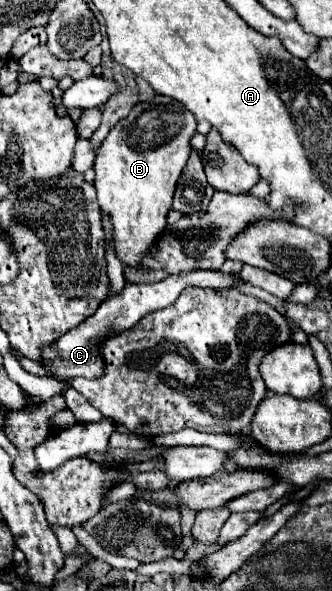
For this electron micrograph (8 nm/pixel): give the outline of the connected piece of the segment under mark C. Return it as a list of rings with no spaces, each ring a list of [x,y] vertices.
[[[216,270],[216,272],[184,272],[184,276],[168,276],[154,284],[126,284],[122,292],[106,298],[104,304],[100,304],[100,308],[88,320],[84,320],[84,324],[78,324],[76,328],[72,328],[72,332],[66,332],[64,336],[60,336],[56,340],[58,356],[54,360],[42,360],[42,366],[50,374],[54,374],[58,380],[68,380],[74,376],[96,380],[96,376],[104,376],[104,358],[100,356],[100,340],[104,340],[104,336],[136,326],[138,320],[148,312],[154,312],[158,308],[172,304],[188,286],[222,290],[222,288],[238,286],[240,282],[242,282],[240,274],[224,274]]]

